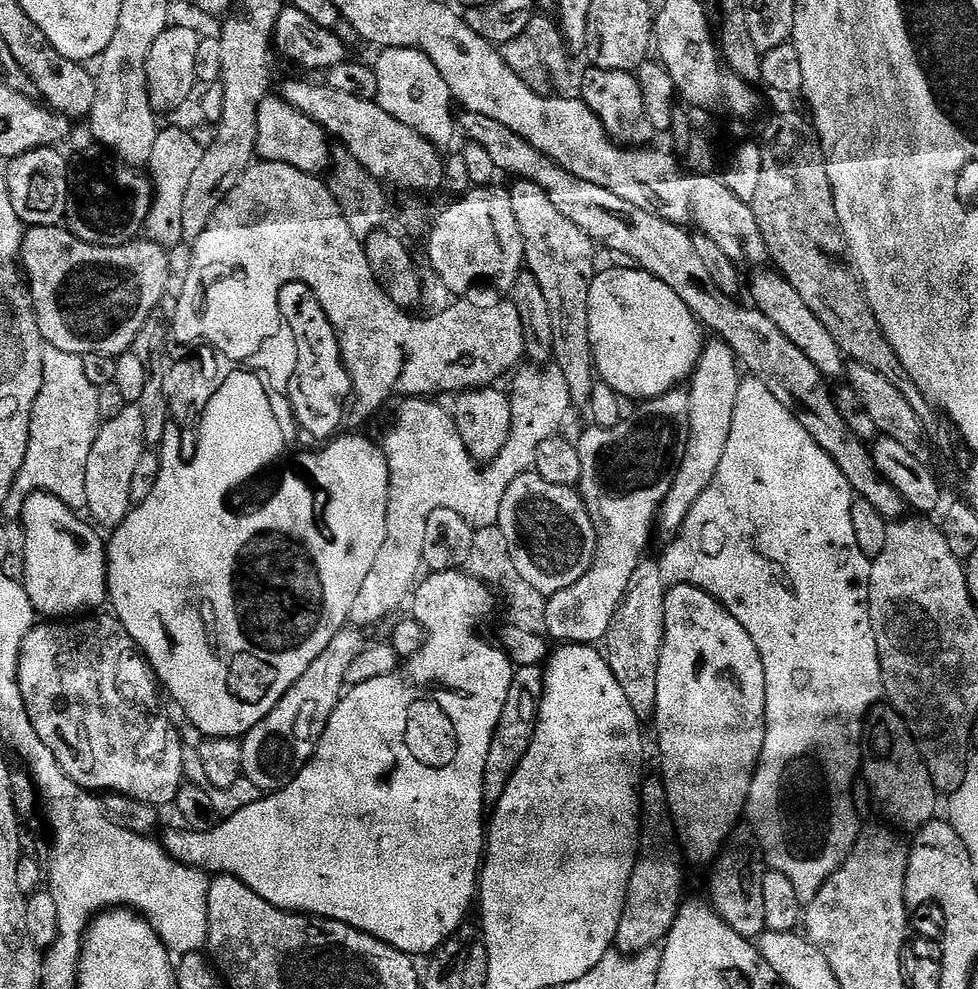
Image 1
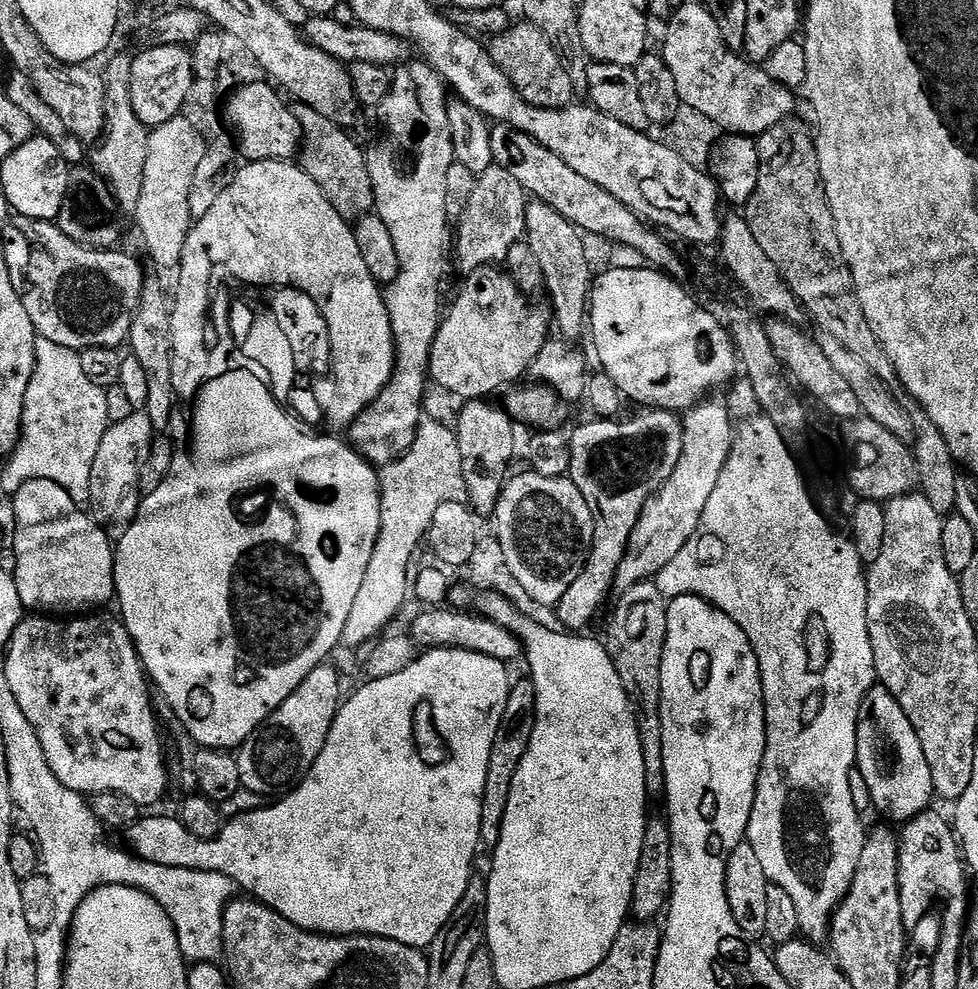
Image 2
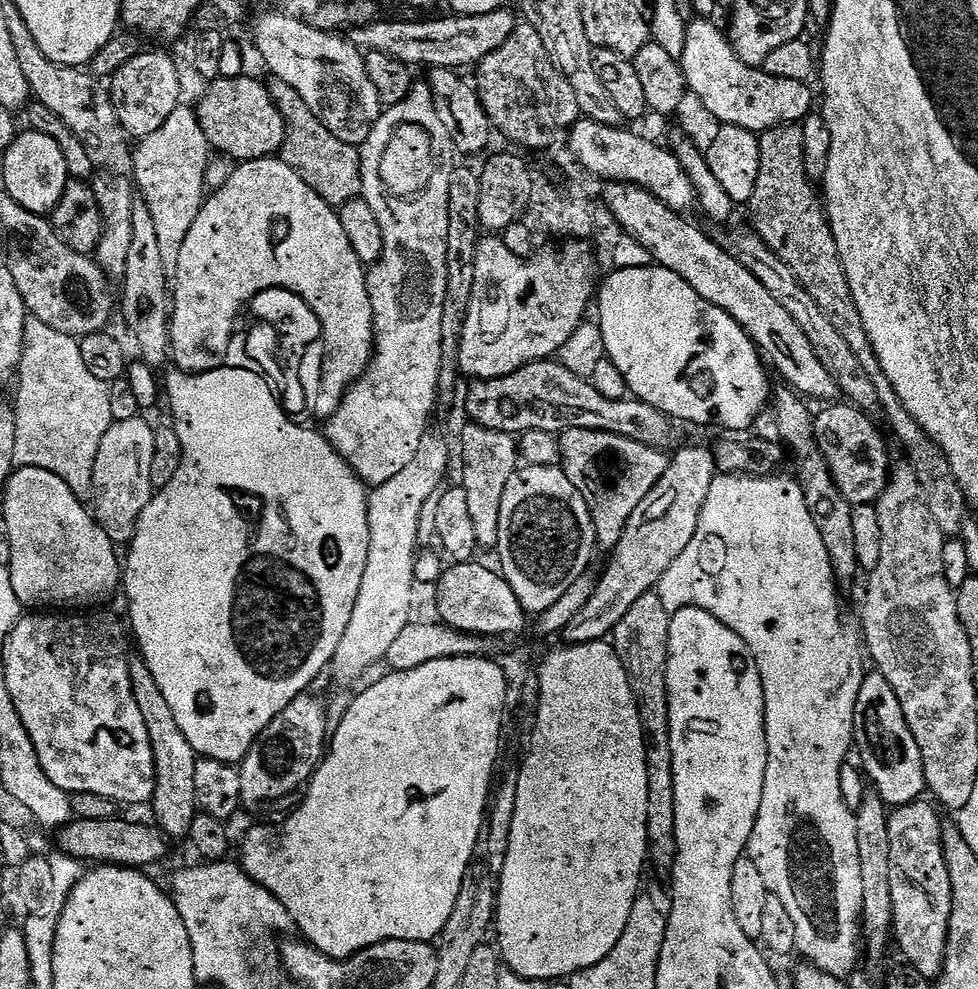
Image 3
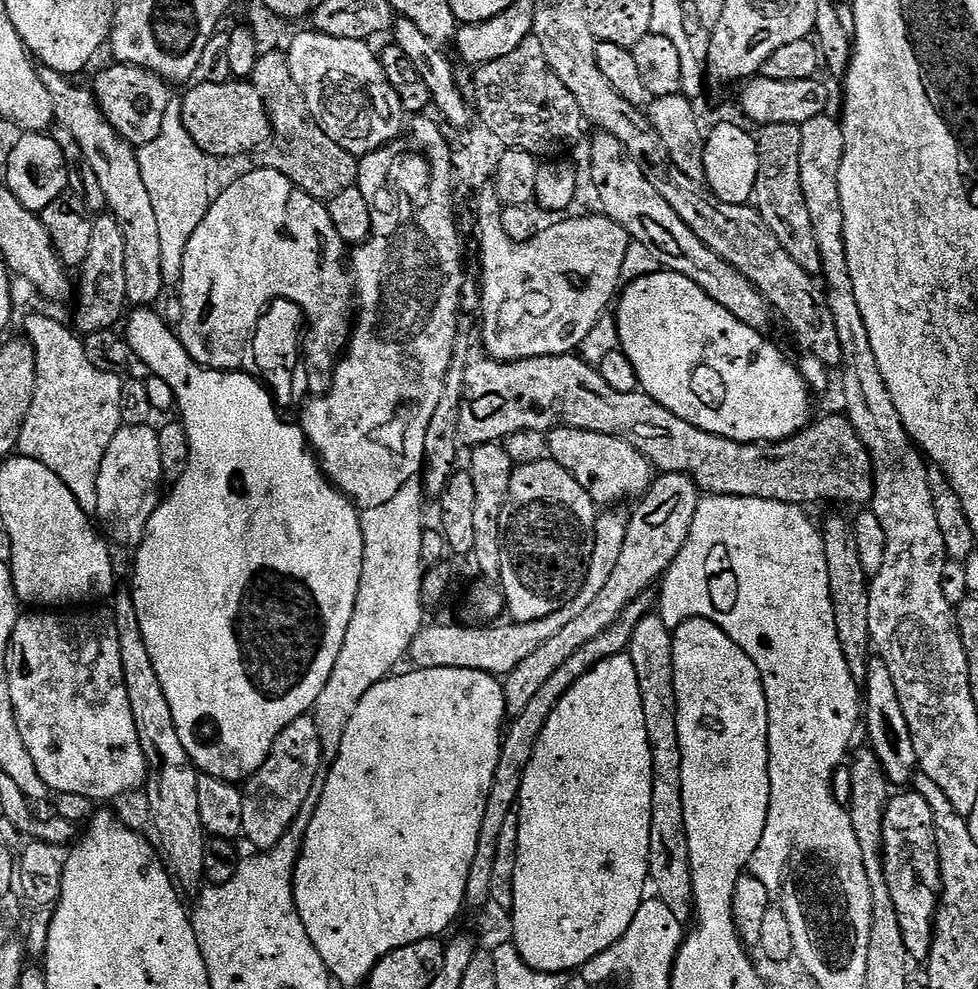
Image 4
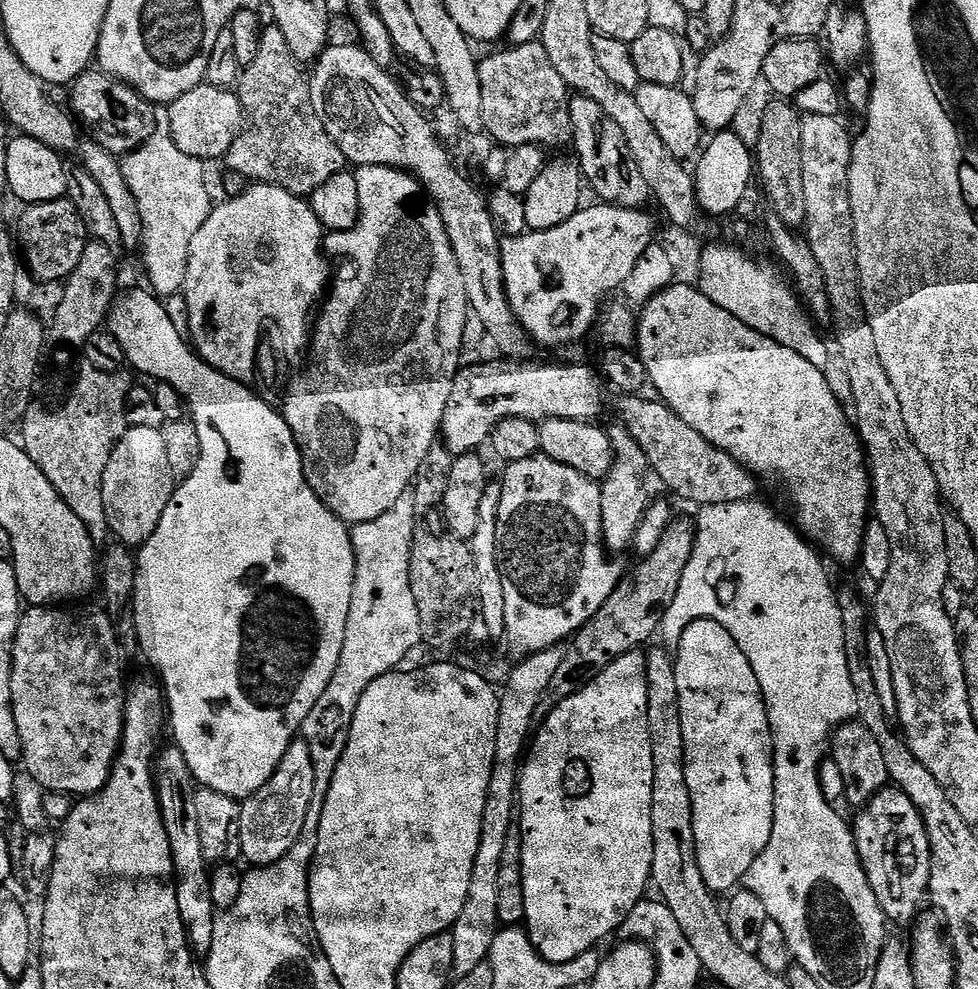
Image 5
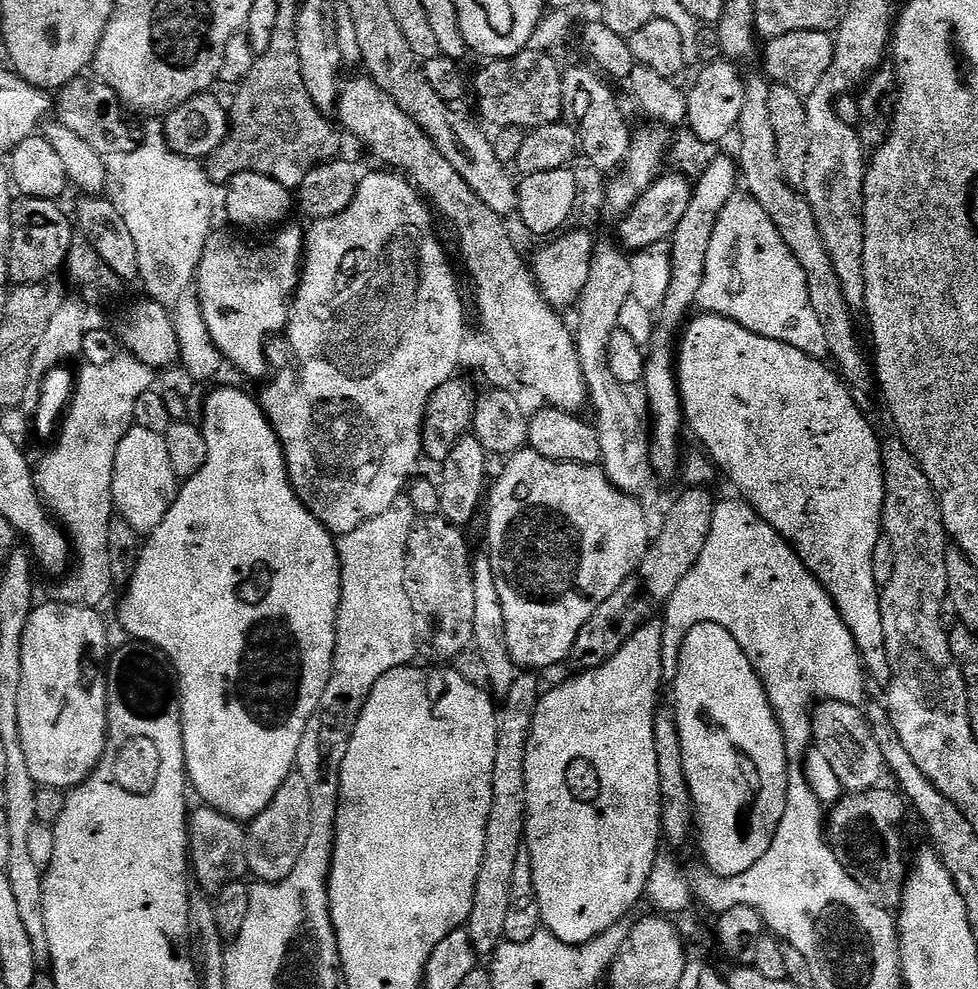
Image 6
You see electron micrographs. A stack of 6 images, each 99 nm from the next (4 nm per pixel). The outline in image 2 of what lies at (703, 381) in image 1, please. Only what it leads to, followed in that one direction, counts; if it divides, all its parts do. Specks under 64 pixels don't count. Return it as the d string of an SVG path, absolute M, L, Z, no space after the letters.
M709 399L707 402L695 404L683 413L684 437L682 438L682 458L678 458L678 466L674 466L674 474L664 483L659 490L651 496L630 534L630 542L626 546L626 554L618 566L618 574L614 585L617 593L630 590L630 586L638 586L638 582L652 580L672 559L682 551L682 546L690 542L694 530L698 530L698 522L702 518L702 510L706 510L706 502L710 502L710 494L714 494L714 486L718 486L718 474L728 461L732 453L734 439L734 424L728 408L720 400Z

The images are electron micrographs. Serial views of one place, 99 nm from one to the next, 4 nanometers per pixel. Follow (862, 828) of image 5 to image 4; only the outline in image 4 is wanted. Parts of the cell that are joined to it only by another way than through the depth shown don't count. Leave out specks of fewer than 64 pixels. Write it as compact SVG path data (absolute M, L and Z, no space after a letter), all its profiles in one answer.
M900 790L891 797L888 809L884 811L882 822L882 842L884 843L884 873L886 886L890 886L890 898L894 898L894 910L898 910L898 926L902 926L902 942L906 942L906 950L913 961L927 961L928 952L932 948L932 934L936 910L940 899L940 863L938 862L938 846L934 834L934 814L930 814L930 805L926 798L915 790Z

